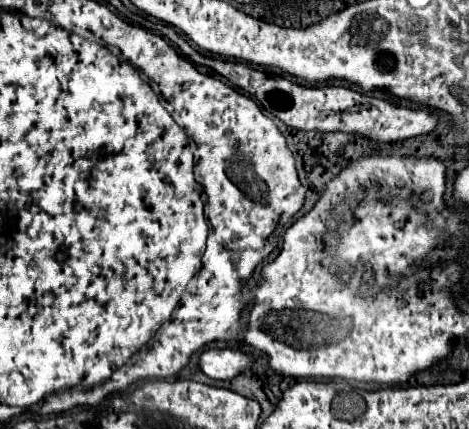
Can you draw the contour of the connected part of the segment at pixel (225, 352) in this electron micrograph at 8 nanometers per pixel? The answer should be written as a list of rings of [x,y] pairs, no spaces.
[[[207,349],[199,355],[199,367],[211,379],[233,379],[249,365],[251,357],[233,349]]]

